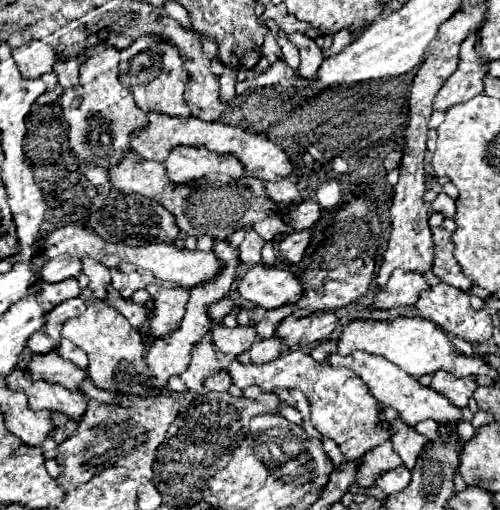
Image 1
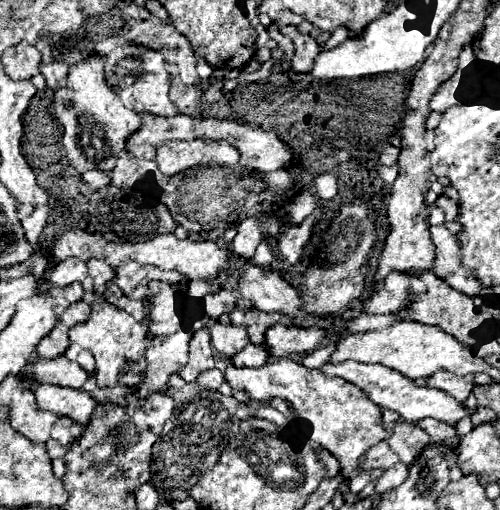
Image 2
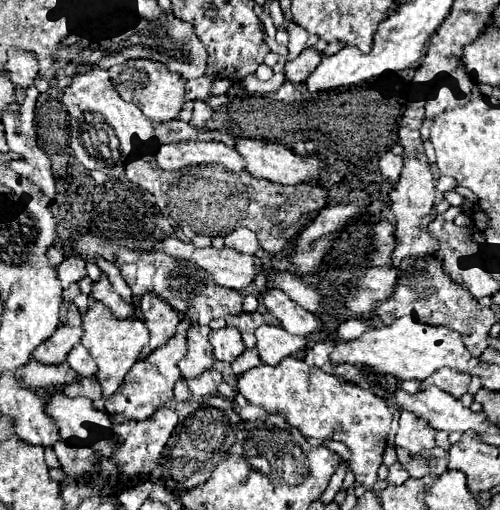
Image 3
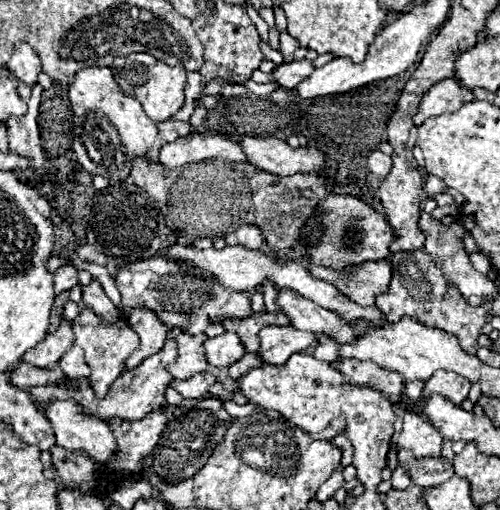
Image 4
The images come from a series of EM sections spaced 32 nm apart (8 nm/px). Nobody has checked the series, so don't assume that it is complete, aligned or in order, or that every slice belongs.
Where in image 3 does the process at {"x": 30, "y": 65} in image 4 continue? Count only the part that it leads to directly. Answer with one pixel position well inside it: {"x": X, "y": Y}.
{"x": 22, "y": 66}

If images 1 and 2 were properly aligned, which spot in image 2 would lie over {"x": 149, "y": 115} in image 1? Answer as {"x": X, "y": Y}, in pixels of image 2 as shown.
{"x": 137, "y": 114}

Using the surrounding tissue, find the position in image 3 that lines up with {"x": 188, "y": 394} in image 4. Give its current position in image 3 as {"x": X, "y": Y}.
{"x": 195, "y": 392}

